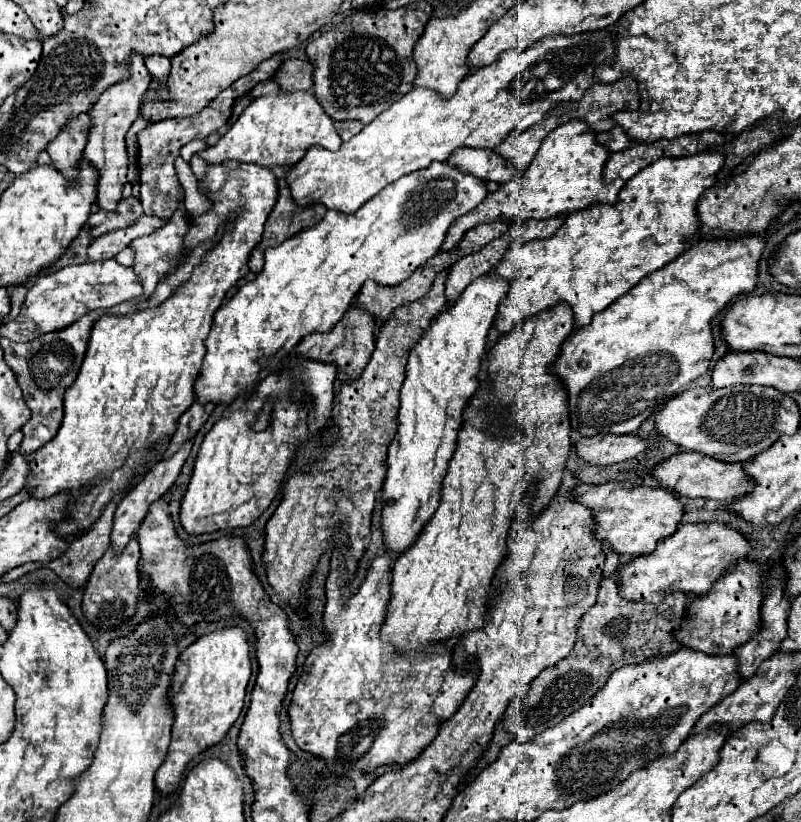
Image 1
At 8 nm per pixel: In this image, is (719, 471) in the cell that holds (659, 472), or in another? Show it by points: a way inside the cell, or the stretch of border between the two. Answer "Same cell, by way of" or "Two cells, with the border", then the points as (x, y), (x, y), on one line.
Same cell, by way of (689, 472)

